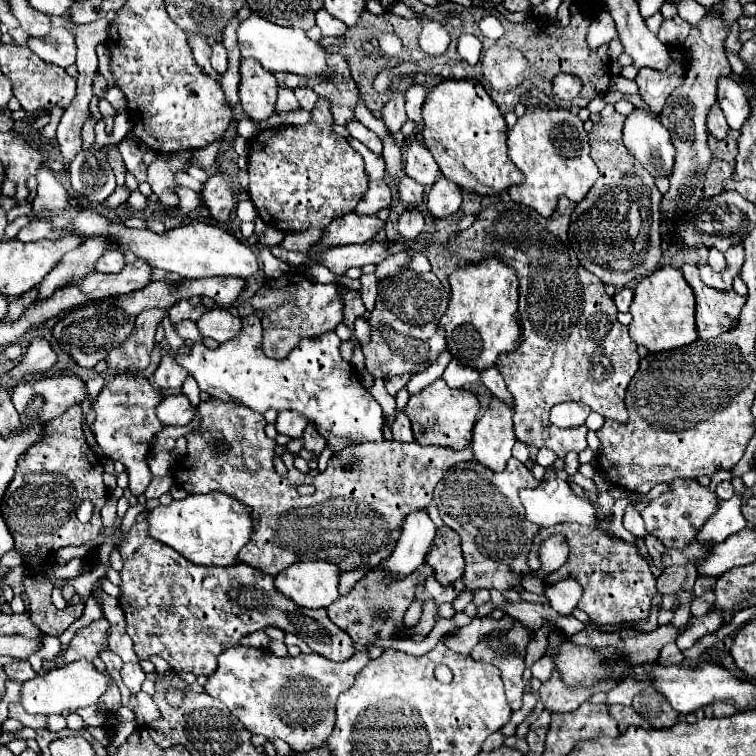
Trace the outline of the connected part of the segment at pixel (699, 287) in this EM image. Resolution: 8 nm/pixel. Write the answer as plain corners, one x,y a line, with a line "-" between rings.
684,265
682,273
696,297
696,335
698,339
714,339
738,325
738,317
746,297
736,291
722,293
720,289
710,289
700,279
696,265

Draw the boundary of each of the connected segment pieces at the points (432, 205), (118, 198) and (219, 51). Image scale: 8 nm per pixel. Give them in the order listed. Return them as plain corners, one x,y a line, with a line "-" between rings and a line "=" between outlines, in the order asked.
440,177
428,193
428,211
436,219
458,213
460,203
462,203
462,189
452,181
448,181
446,177
=
118,185
118,189
114,191
114,195
110,195
110,199
106,199
106,207
108,209
114,209
114,207
118,207
118,203
124,203
126,201
126,197
130,197
130,189
126,187
126,185
=
214,43
214,45
212,45
212,57
210,57
210,61
212,61
212,67
214,67
218,73
224,73
224,71
226,71
228,57
226,57
224,45
220,45
220,43

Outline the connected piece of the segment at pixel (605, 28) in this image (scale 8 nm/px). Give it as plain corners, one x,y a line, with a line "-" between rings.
602,10
598,17
592,21
592,25
590,25
586,43
588,43
588,47
594,49
594,47
600,47
604,43
610,43
616,35
618,33
616,33
616,27
614,27
614,21
612,21
610,13

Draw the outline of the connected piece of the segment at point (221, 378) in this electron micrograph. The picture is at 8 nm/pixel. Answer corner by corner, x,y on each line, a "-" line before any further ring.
250,315
242,321
242,333
226,343
222,343
218,349
208,349
202,343
194,343
192,355
182,357
178,355
176,361
182,365
198,383
200,391
206,391
208,395
220,399
220,401
236,401
252,411
266,413
268,409
292,409
302,415
306,415
320,431
320,435
326,439
326,445
332,447
334,455
340,453
346,445
366,443
366,441
382,441
382,425
384,415
376,399
370,395
370,391
360,383
354,369
342,359
340,351
340,339
334,331
324,333
316,339
304,339
298,349
294,349
286,359
268,359
262,351
262,325
256,315

